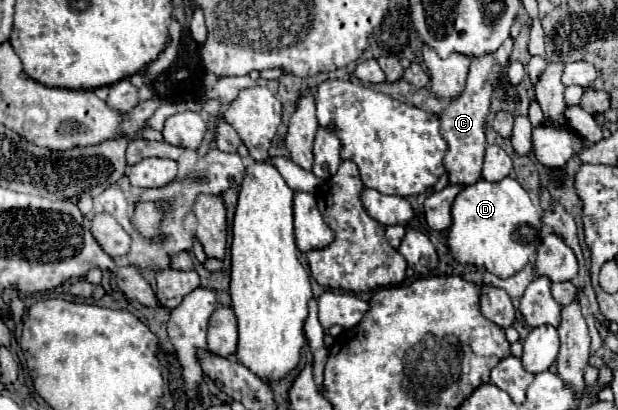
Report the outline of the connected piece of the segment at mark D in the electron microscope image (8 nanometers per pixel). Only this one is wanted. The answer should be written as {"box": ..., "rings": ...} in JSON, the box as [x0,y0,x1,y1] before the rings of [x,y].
{"box":[448,176,540,278],"rings":[[[508,176],[500,182],[480,178],[476,184],[464,188],[452,204],[448,246],[458,262],[484,268],[498,278],[508,278],[534,258],[540,246],[540,230],[540,208],[534,206],[530,194],[516,178]]]}

